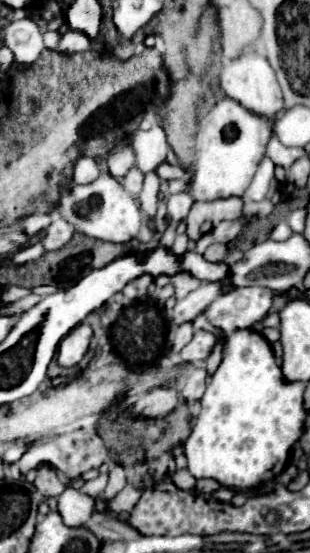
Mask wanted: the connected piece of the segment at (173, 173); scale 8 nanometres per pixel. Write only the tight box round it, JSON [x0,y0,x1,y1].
[156,165,186,179]

